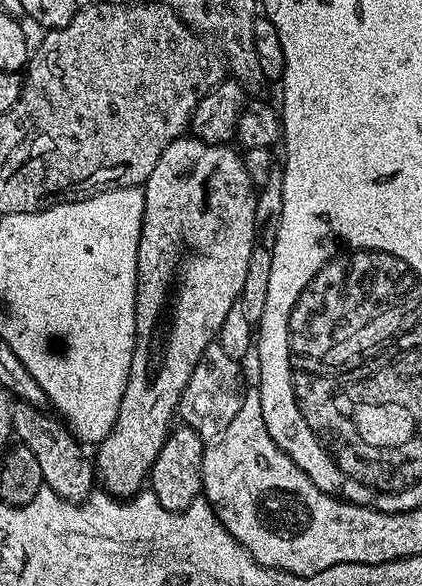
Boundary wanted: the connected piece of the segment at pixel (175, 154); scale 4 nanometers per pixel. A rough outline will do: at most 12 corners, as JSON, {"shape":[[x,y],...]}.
{"shape":[[174,139],[143,187],[135,352],[93,466],[144,490],[255,248],[243,155]]}

